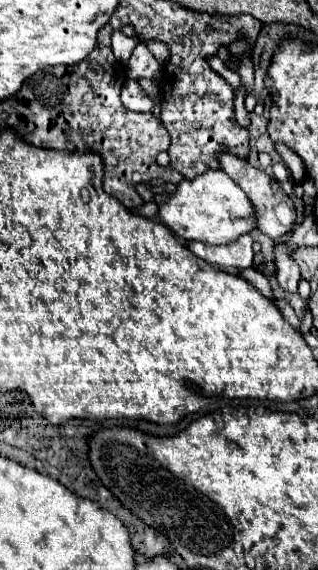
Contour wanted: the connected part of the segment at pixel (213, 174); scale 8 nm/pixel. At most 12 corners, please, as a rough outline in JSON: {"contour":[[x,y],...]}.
{"contour":[[222,169],[184,179],[160,205],[180,241],[226,245],[256,209]]}

